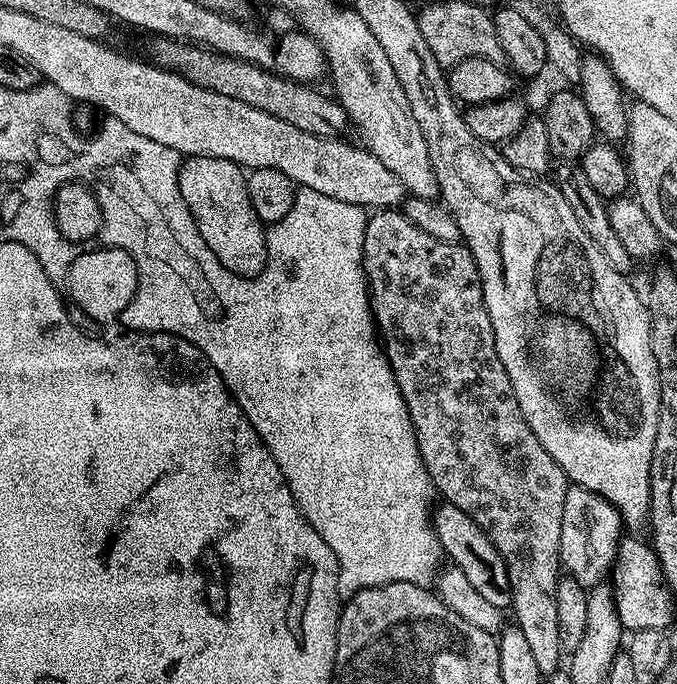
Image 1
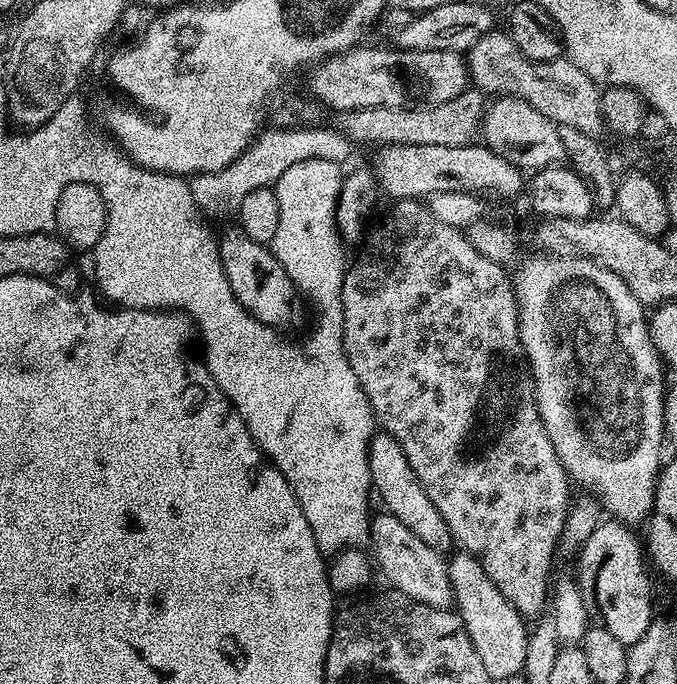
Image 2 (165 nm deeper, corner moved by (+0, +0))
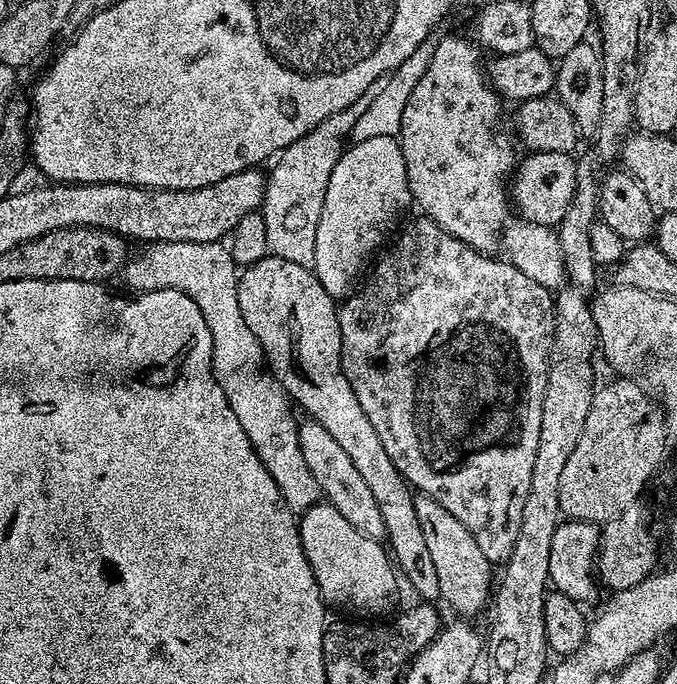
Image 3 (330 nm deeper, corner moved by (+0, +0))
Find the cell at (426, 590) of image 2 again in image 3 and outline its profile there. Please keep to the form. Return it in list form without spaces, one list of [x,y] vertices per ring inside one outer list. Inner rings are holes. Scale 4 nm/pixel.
[[[304,418],[299,421],[300,429],[300,449],[302,456],[306,458],[306,466],[310,474],[314,474],[314,482],[318,482],[320,495],[358,534],[362,534],[371,540],[383,541],[386,537],[386,526],[382,522],[382,510],[378,510],[378,502],[374,502],[374,494],[370,494],[370,486],[366,486],[362,474],[358,474],[354,462],[350,462],[350,457],[338,442],[316,420]]]

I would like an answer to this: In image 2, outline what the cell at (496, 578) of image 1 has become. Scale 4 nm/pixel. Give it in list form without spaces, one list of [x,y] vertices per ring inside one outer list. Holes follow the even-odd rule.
[[[380,430],[373,435],[368,445],[368,465],[375,495],[380,495],[380,500],[384,503],[381,505],[386,511],[394,518],[398,518],[398,522],[402,522],[406,530],[418,534],[418,538],[422,538],[426,546],[441,554],[451,553],[454,541],[450,534],[450,526],[446,526],[442,514],[438,514],[438,506],[434,506],[426,490],[422,490],[418,474],[414,474],[410,462],[406,462],[406,454],[402,454],[402,446],[398,446],[398,442],[391,434]]]

